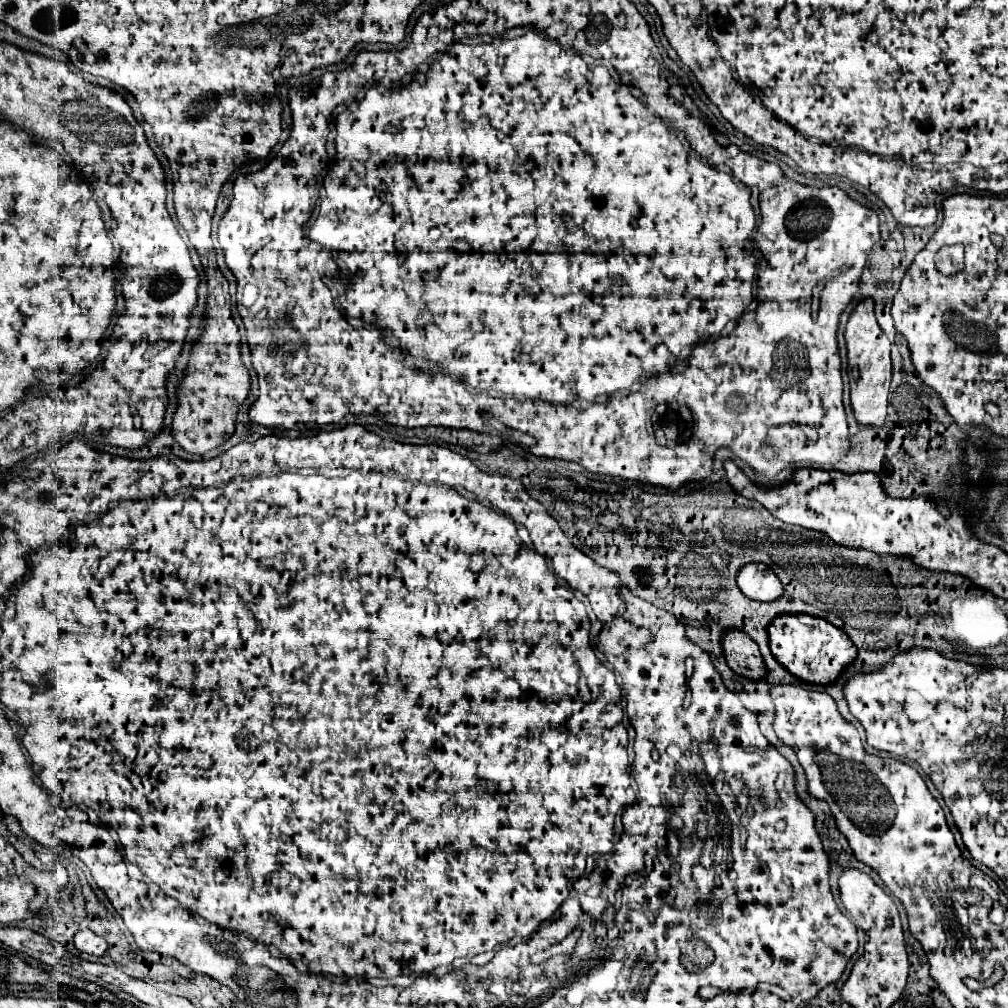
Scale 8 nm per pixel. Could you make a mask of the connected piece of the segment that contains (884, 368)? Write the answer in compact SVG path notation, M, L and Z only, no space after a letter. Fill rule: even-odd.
M862 298L850 312L844 336L846 336L848 366L852 370L858 370L858 378L852 380L850 384L850 398L856 420L868 426L882 426L886 418L892 364L890 364L890 340L876 322L872 298Z

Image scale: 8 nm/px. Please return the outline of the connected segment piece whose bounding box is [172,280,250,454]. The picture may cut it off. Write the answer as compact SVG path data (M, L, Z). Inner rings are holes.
M208 280L210 306L204 334L190 356L188 372L180 384L180 406L174 414L172 430L176 442L194 454L204 454L222 446L232 434L240 406L250 394L250 370L240 358L240 332L232 320L230 304L226 306L226 280Z

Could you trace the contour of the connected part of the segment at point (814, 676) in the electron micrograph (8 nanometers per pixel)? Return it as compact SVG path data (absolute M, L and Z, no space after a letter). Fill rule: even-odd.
M780 614L776 616L768 628L768 644L774 658L796 678L808 684L826 686L838 678L844 666L852 664L858 650L848 634L824 618L816 618L810 614Z

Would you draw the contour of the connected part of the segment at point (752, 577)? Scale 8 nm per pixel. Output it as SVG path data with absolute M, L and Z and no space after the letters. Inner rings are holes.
M750 562L742 566L736 576L736 582L742 594L752 600L770 602L782 596L782 582L772 572L772 568L762 562Z

